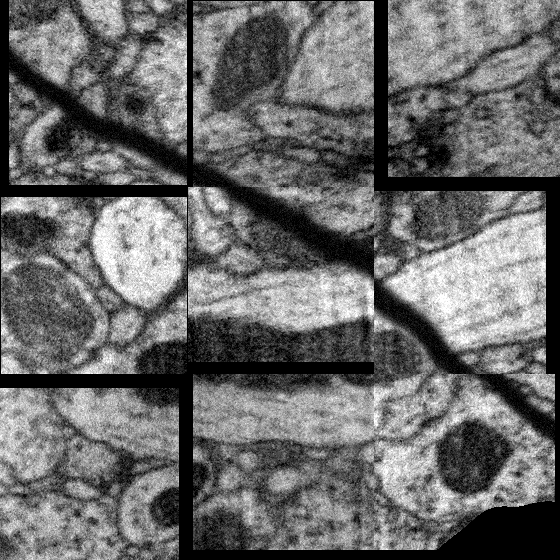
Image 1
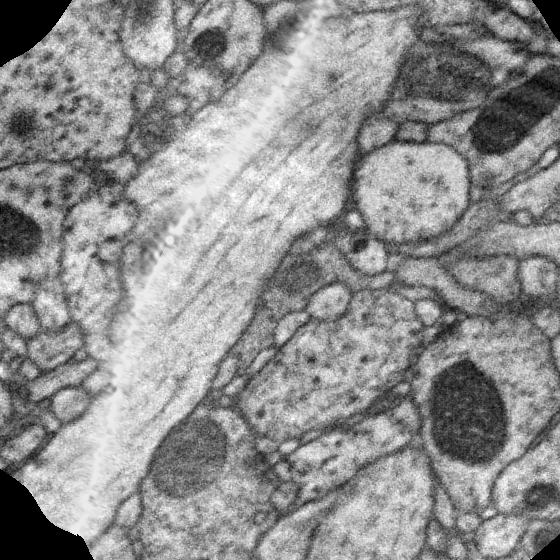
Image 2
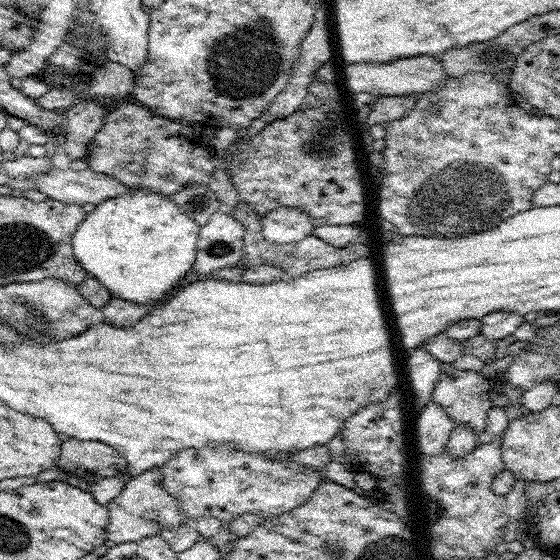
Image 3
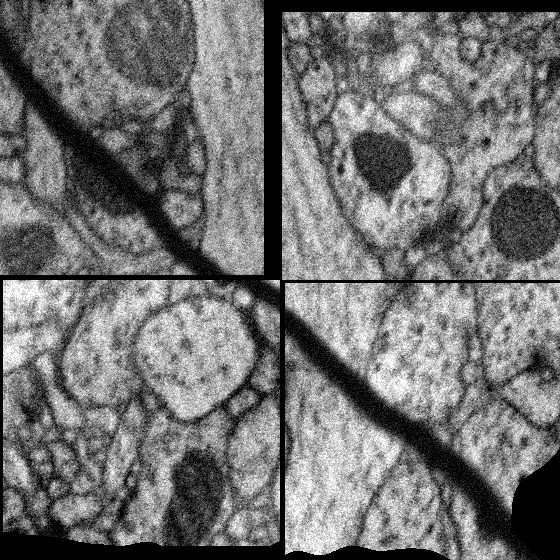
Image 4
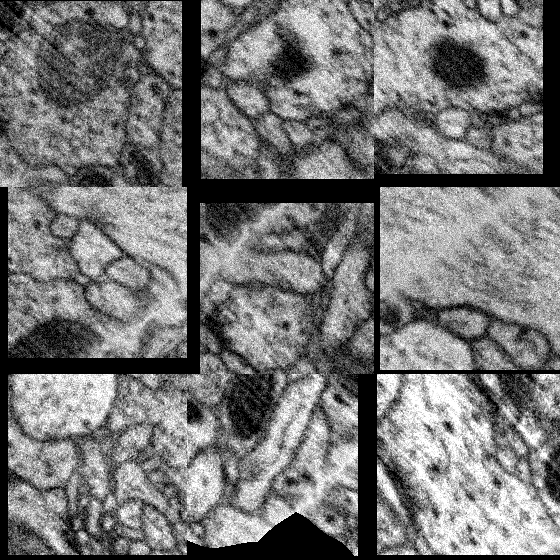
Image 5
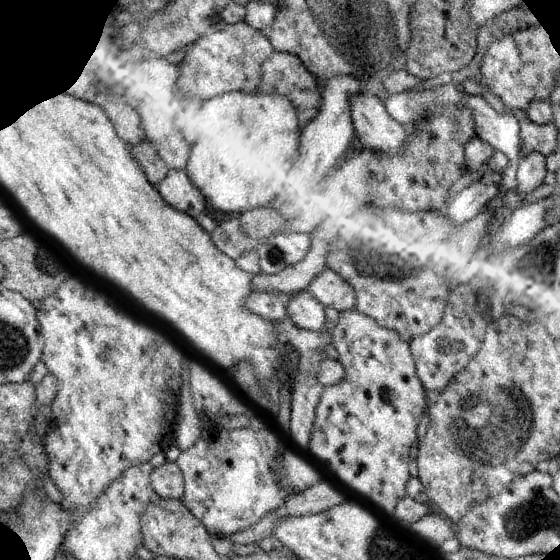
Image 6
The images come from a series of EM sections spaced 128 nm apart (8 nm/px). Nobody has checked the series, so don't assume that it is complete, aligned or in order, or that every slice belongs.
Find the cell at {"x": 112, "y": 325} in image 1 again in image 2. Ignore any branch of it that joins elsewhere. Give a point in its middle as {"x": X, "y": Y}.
{"x": 376, "y": 131}

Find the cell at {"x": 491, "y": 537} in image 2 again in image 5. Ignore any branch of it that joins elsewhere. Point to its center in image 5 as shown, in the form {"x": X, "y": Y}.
{"x": 227, "y": 529}

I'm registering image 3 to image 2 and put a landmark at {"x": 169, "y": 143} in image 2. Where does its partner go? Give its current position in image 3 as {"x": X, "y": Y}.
{"x": 282, "y": 458}

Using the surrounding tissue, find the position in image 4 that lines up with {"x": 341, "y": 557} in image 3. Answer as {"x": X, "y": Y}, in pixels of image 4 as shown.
{"x": 511, "y": 262}

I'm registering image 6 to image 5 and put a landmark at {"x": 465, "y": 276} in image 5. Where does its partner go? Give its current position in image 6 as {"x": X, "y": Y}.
{"x": 162, "y": 245}

